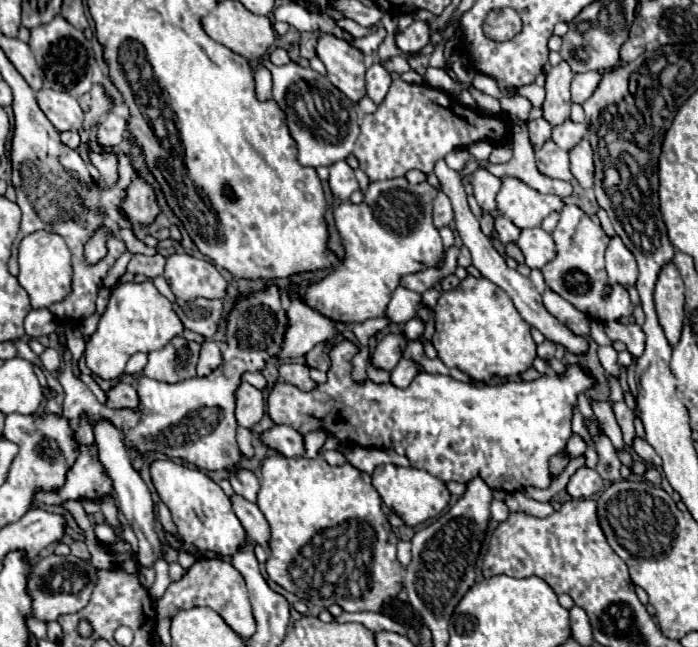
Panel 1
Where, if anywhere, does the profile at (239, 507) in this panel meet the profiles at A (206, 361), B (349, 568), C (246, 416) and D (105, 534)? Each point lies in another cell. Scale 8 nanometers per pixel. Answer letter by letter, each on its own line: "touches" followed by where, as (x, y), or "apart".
A: apart
B: touches (267, 523)
C: apart
D: apart

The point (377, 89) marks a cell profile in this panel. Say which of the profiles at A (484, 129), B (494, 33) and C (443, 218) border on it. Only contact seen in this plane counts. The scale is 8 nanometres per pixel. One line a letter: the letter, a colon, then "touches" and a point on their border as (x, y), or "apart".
A: touches (387, 91)
B: apart
C: apart

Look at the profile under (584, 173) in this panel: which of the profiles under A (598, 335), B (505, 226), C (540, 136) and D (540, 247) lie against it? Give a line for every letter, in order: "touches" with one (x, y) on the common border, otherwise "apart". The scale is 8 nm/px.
A: apart
B: apart
C: apart
D: apart

